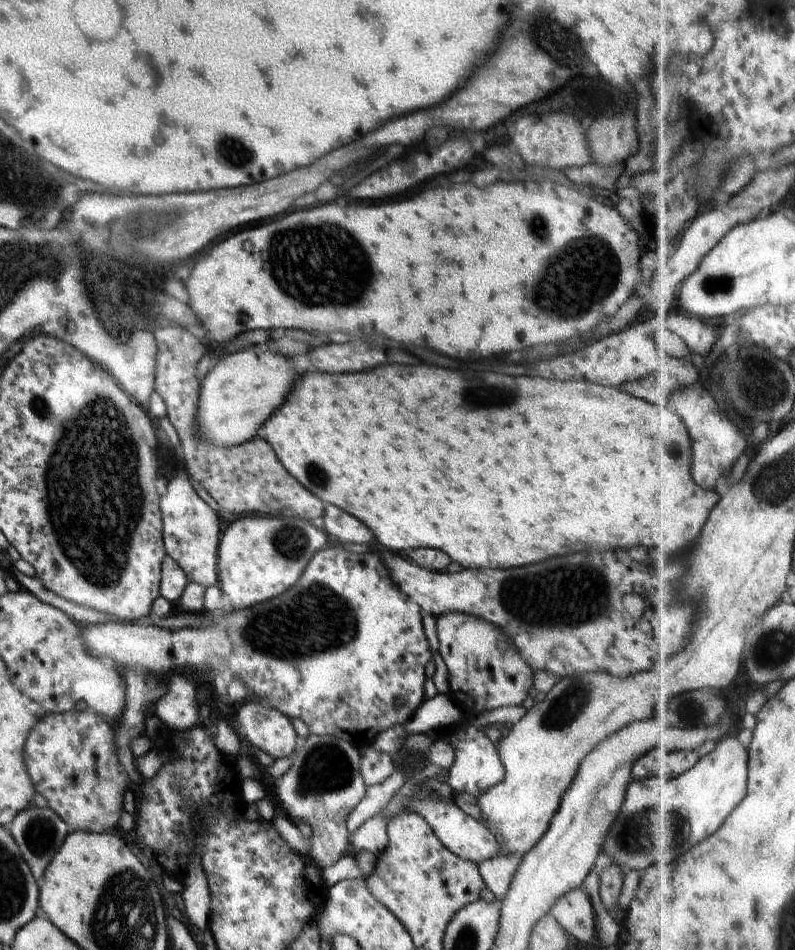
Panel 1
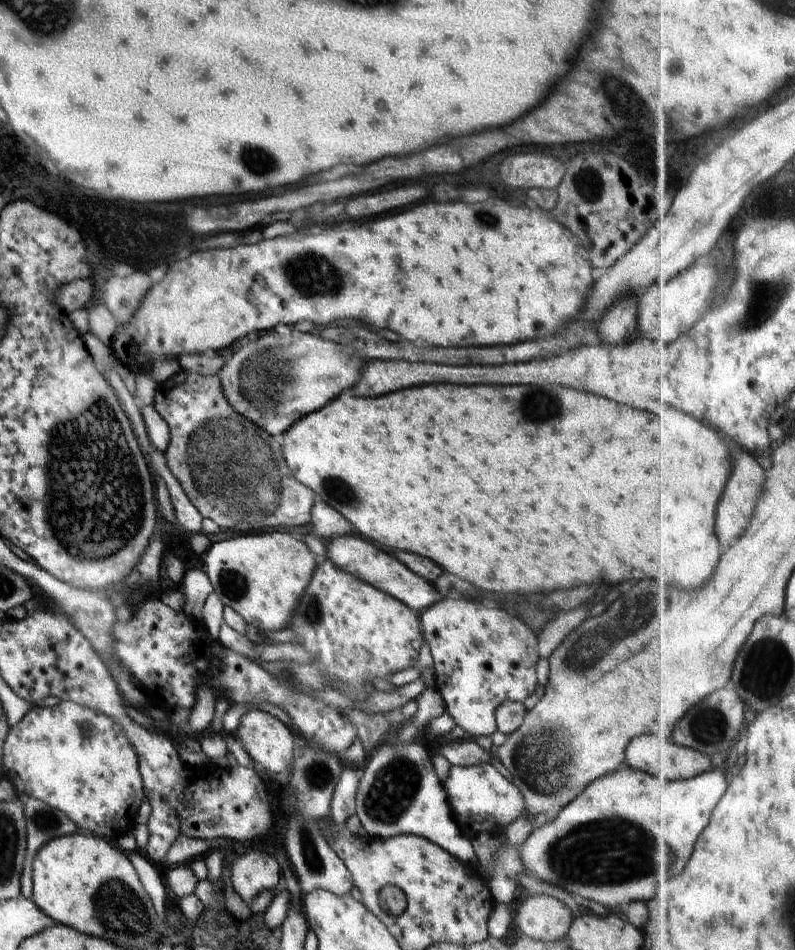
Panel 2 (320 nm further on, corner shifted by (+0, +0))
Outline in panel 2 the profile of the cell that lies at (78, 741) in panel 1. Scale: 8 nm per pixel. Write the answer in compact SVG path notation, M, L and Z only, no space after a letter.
M60 701L58 705L47 708L34 706L18 724L10 727L3 746L2 760L4 776L13 784L20 797L32 797L52 808L61 810L71 821L75 822L75 825L81 829L82 832L86 834L92 833L100 838L105 838L109 842L115 842L115 840L124 833L133 830L136 824L136 811L140 808L140 804L144 802L145 798L143 780L139 773L139 760L133 744L130 742L128 736L126 736L125 730L118 724L118 721L110 715L72 701Z

